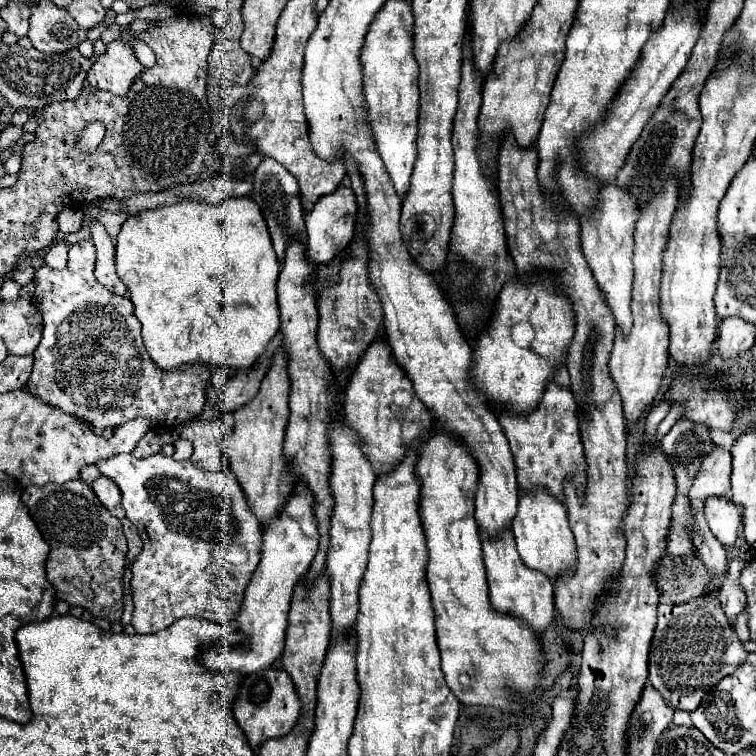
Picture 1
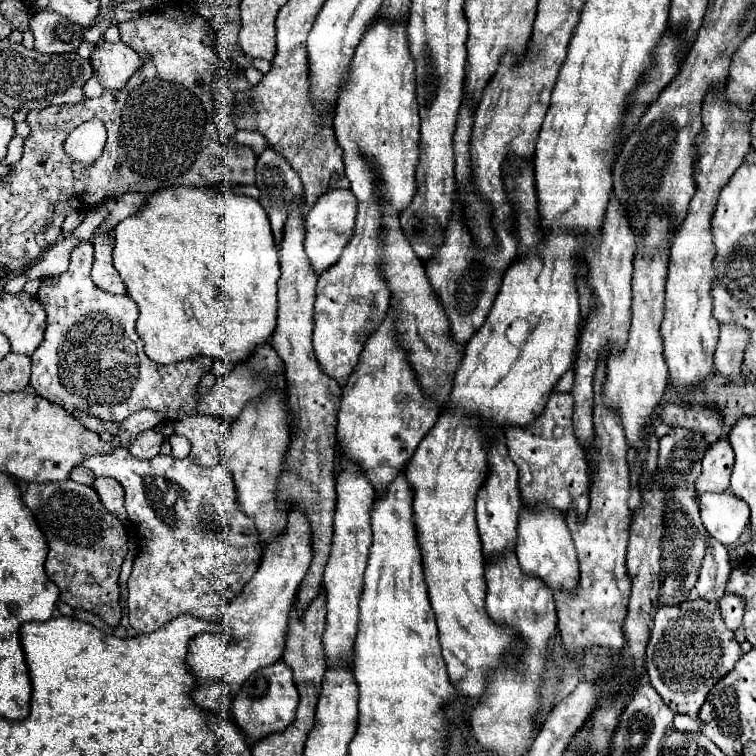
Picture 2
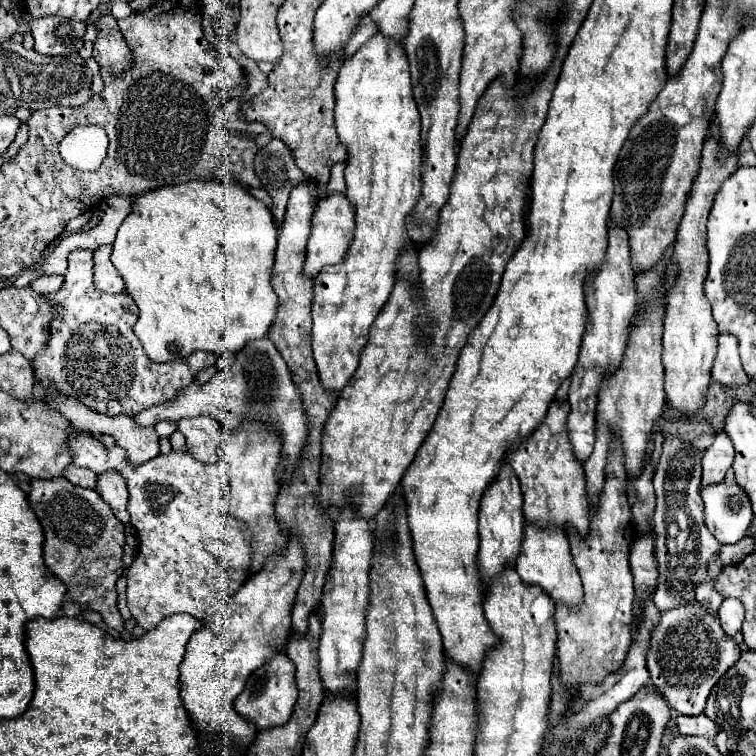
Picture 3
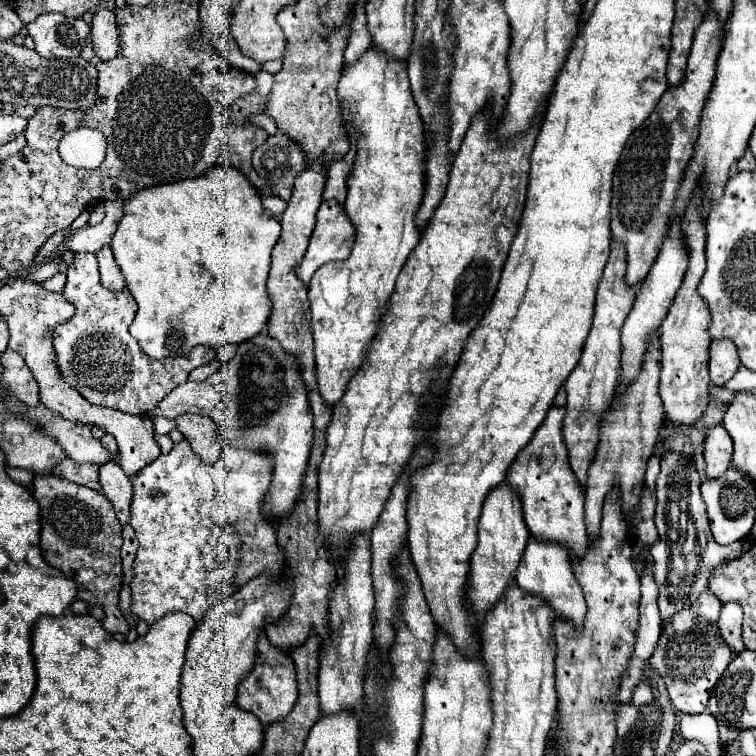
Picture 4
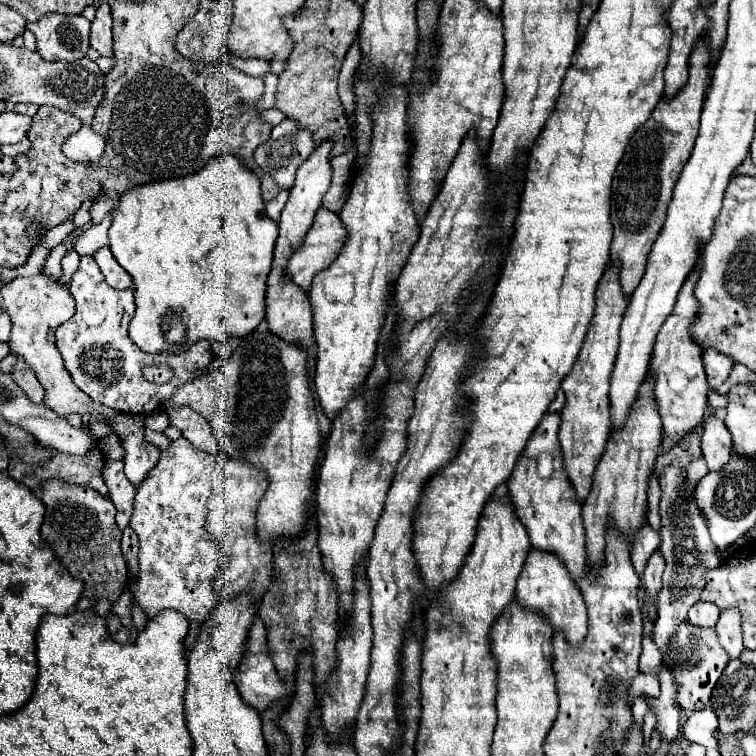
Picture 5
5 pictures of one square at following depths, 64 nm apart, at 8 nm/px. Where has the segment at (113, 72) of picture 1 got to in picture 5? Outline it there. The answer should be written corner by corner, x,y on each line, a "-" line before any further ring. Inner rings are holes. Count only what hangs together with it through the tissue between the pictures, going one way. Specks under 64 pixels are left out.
102,2
96,10
96,18
92,22
90,46
100,56
112,56
112,12
106,2

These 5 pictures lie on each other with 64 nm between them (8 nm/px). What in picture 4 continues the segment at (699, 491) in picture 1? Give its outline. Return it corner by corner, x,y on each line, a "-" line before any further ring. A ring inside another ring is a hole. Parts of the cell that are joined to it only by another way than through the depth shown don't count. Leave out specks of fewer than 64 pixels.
722,424
708,428
708,436
704,442
704,458
706,458
706,478
720,478
730,462
732,462
732,438

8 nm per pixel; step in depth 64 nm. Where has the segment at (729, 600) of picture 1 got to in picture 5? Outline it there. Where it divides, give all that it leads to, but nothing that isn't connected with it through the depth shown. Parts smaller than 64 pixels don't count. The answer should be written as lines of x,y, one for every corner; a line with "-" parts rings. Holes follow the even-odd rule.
726,608
720,614
720,620
716,624
716,632
720,636
720,644
730,654
730,658
736,658
742,650
742,630
740,630
740,610
738,608

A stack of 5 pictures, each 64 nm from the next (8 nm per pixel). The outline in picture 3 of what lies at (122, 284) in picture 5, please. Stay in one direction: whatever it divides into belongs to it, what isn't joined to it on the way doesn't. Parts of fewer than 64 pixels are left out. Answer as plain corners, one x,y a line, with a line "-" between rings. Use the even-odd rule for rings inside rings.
100,246
94,250
94,284
98,290
108,294
124,292
124,280
110,262
112,246

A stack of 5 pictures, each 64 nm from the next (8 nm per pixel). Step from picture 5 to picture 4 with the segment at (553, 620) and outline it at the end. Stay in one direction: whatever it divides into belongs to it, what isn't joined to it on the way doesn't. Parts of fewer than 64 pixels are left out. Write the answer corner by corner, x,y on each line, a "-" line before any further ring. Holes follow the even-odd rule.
530,536
524,556
520,560
520,566
516,570
516,582
526,592
542,594
542,598
552,606
556,616
562,616
576,626
580,626
584,622
584,618
586,618
584,594
572,572
568,550
564,550
564,546
560,546
558,542
548,542
548,540
544,542
544,540

